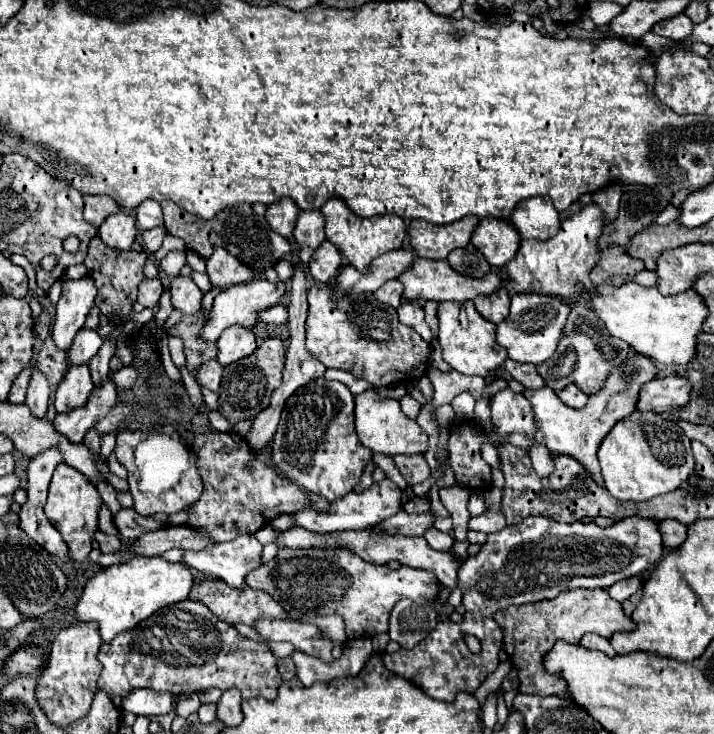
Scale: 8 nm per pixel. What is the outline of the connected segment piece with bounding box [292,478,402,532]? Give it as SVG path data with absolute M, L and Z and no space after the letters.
M382 480L382 482L374 482L368 490L364 492L350 492L348 496L334 500L334 502L326 502L322 496L318 494L310 494L310 508L298 510L294 512L294 524L302 526L310 532L338 532L338 530L362 530L362 528L370 528L380 524L382 520L394 516L402 506L402 490L392 482L392 480Z

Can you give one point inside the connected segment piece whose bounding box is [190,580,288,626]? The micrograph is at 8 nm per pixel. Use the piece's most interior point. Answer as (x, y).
(231, 605)

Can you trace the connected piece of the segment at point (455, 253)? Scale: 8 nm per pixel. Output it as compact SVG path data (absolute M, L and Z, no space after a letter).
M468 244L466 248L452 250L450 256L448 256L448 260L450 260L452 268L456 268L460 274L468 274L468 276L480 278L480 276L484 276L484 274L490 272L488 260L472 244Z

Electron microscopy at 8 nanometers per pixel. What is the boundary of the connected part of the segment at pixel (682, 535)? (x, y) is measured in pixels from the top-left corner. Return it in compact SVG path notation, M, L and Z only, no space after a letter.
M676 520L660 522L660 534L662 534L662 544L668 548L678 548L688 536L686 524L680 524Z

